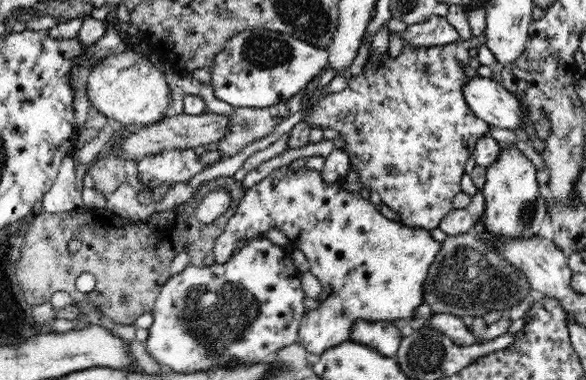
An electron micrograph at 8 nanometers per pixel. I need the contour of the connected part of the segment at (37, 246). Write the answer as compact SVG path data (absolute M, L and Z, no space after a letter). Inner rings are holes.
M218 177L206 182L201 186L201 191L197 193L197 197L201 199L203 195L217 188L225 188L231 192L231 207L217 217L210 224L200 223L196 219L195 197L189 201L179 205L175 205L174 209L167 209L164 212L151 213L145 219L132 221L111 212L105 208L87 208L85 205L78 207L76 210L63 213L47 213L41 211L37 216L31 219L27 231L23 237L21 245L21 259L17 261L17 280L21 284L21 290L25 294L25 300L34 307L41 307L50 301L52 294L61 291L68 293L75 305L93 304L99 313L103 316L115 320L115 324L121 326L129 326L135 324L135 320L144 313L150 313L155 310L158 296L163 287L163 283L172 275L170 272L170 263L177 253L186 251L190 257L190 264L195 267L209 267L215 265L215 256L213 255L213 247L217 243L217 237L222 235L227 228L229 219L235 215L239 201L245 195L247 188L243 187L240 181L234 178ZM71 239L79 239L81 241L80 249L74 254L69 254L67 243ZM81 273L91 273L95 277L95 287L89 293L83 293L77 290L75 279Z

